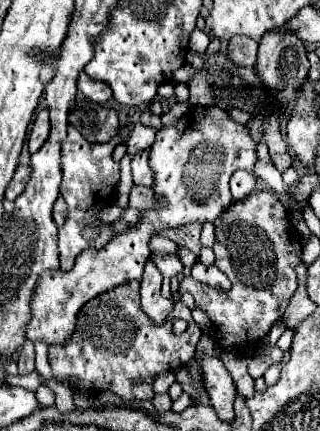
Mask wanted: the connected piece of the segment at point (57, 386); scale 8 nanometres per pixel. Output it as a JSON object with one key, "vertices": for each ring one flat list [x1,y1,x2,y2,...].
{"vertices":[[45,380,45,384,55,392,57,396,57,402,55,402,55,408,63,414,69,414,75,410,73,406,73,390,67,386,67,384,61,384,61,382,53,382,53,380]]}

